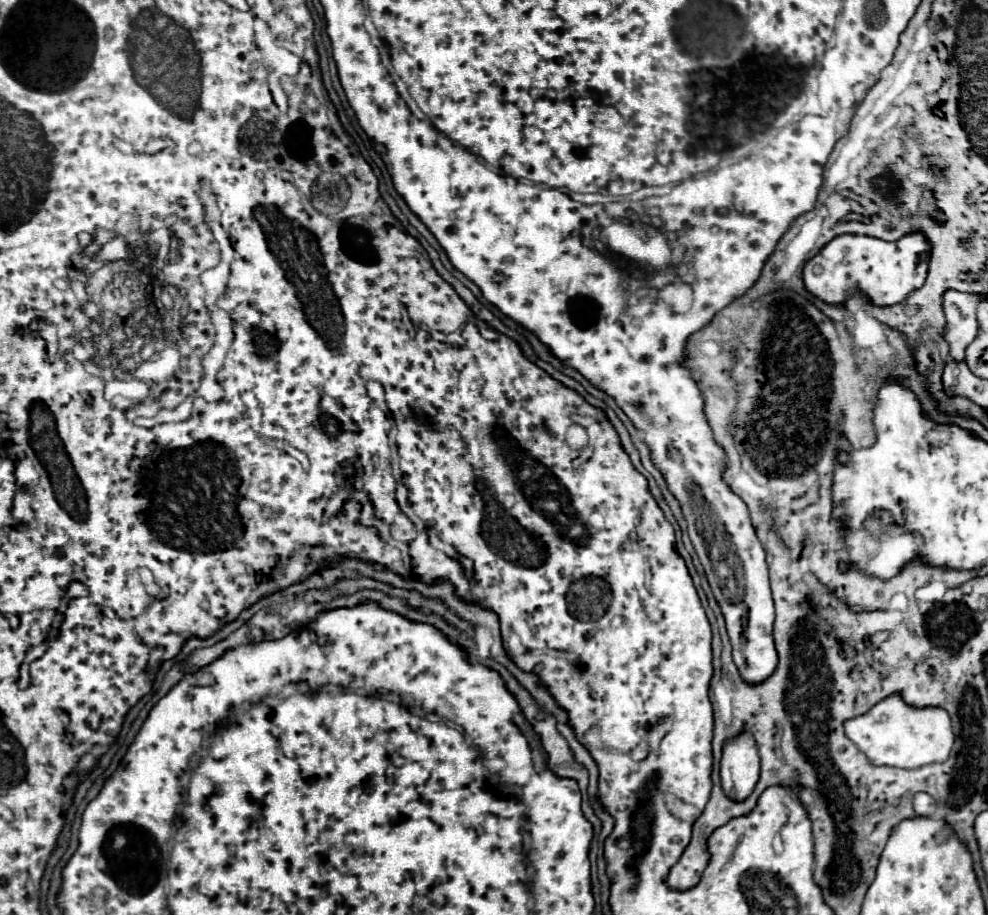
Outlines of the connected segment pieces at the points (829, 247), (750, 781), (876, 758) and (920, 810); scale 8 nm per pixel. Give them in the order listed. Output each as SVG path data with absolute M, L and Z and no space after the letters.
M921 233L905 235L903 239L895 243L887 243L881 239L861 237L861 235L839 235L831 239L813 259L809 259L803 267L803 283L805 289L821 299L827 305L845 305L851 297L861 295L875 307L889 307L897 305L903 299L907 299L915 289L919 289L925 283L927 277L927 263L929 263L929 243Z
M739 733L739 737L729 739L723 745L719 765L723 791L735 801L749 797L759 779L759 755L751 733Z
M891 693L867 713L847 719L843 729L845 735L869 757L871 763L903 769L917 769L929 763L947 761L955 739L951 731L951 719L945 709L915 709L903 701L901 693Z
M917 793L913 807L915 807L917 815L933 815L935 813L935 799L927 793Z

